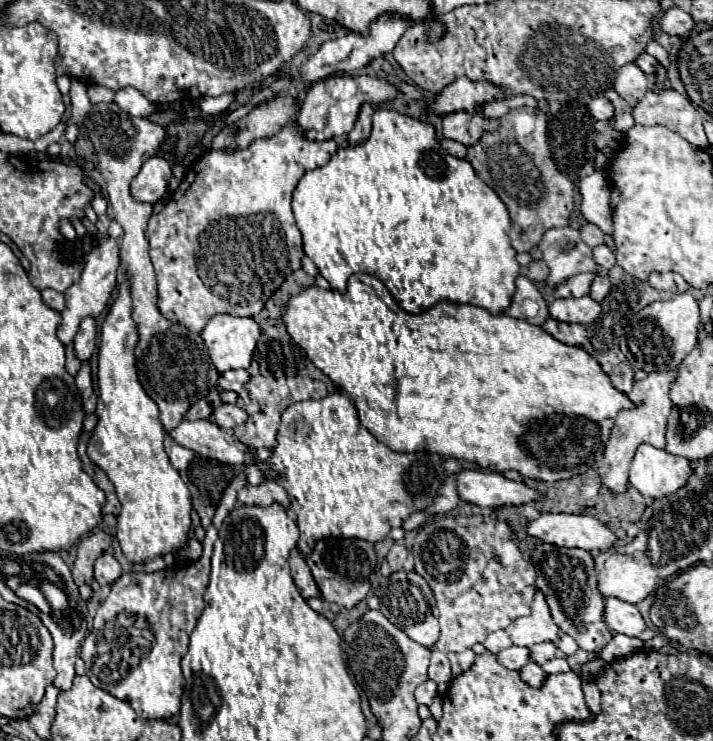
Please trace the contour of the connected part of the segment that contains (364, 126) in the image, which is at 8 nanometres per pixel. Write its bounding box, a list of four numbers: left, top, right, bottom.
[348,105,374,145]

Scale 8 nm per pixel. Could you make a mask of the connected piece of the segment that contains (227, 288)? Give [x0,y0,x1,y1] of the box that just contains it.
[148,121,348,333]

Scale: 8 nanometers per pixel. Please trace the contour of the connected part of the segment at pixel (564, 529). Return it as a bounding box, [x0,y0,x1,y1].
[528,513,618,551]

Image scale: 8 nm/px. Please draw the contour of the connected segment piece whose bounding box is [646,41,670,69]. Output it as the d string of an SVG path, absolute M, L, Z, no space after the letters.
M650 41L650 43L648 43L648 47L646 47L646 53L648 53L648 55L652 55L652 57L656 57L656 59L660 61L660 65L668 69L668 65L670 65L670 59L668 59L668 53L666 53L666 49L664 49L660 43L656 43L656 41Z

